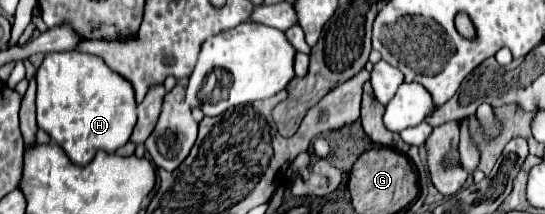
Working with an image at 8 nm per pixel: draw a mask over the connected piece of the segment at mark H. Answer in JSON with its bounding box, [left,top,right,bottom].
[36,50,136,166]

